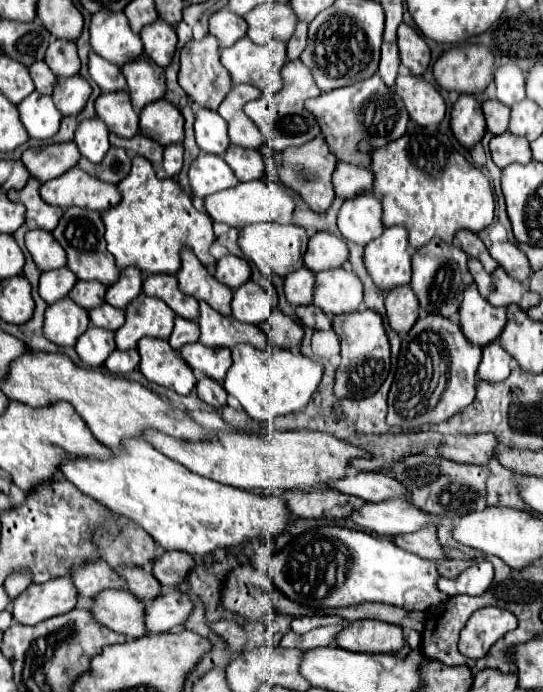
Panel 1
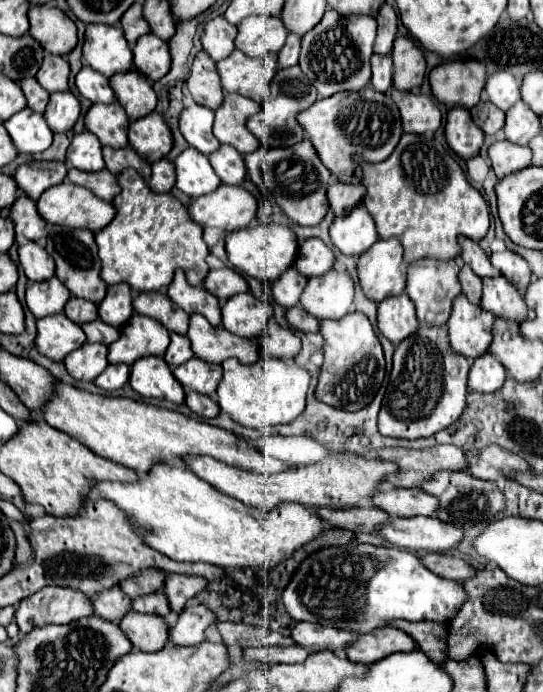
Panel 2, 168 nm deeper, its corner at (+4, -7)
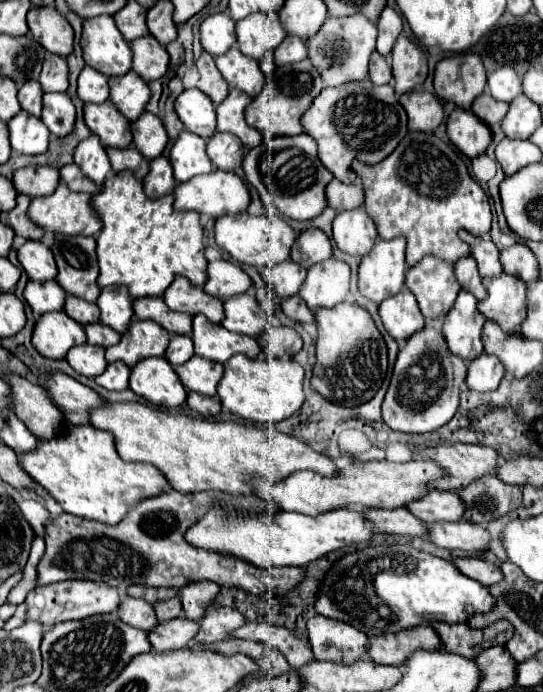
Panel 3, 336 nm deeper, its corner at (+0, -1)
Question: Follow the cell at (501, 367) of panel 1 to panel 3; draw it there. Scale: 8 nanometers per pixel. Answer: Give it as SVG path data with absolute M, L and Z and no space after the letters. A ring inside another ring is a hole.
M480 354L476 360L468 366L466 384L470 390L478 392L490 392L500 386L500 380L504 378L504 366L496 356Z

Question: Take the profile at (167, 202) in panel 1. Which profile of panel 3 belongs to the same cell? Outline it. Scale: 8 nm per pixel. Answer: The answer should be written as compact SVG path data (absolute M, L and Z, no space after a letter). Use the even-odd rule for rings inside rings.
M130 170L108 178L104 182L104 190L92 196L92 206L104 222L96 238L100 288L126 284L132 298L142 298L162 296L176 274L186 276L196 286L206 282L204 230L200 226L200 214L178 212L172 204L172 194L154 200L148 198L142 182L136 180Z

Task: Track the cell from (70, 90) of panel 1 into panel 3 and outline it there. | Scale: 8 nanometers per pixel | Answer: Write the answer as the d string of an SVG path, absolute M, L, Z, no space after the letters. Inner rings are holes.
M66 92L44 94L42 122L54 136L66 136L72 132L76 120L76 108Z

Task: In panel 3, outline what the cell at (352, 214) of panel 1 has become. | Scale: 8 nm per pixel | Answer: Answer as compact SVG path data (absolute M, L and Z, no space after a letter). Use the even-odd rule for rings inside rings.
M364 208L338 212L334 218L334 242L336 246L352 256L362 258L372 250L378 240L376 224Z

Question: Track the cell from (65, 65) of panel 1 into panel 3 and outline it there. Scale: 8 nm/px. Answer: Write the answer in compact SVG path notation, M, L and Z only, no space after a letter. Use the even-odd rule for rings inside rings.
M46 54L40 80L44 92L66 92L68 90L68 64L66 58L56 54Z

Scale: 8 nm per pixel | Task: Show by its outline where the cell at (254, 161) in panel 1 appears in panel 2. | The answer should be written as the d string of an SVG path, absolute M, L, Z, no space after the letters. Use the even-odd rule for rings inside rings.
M222 144L208 158L210 158L210 164L212 164L214 172L220 176L220 180L224 184L238 186L238 184L244 182L244 178L246 178L246 166L244 166L242 154L236 148L232 148L228 144Z

